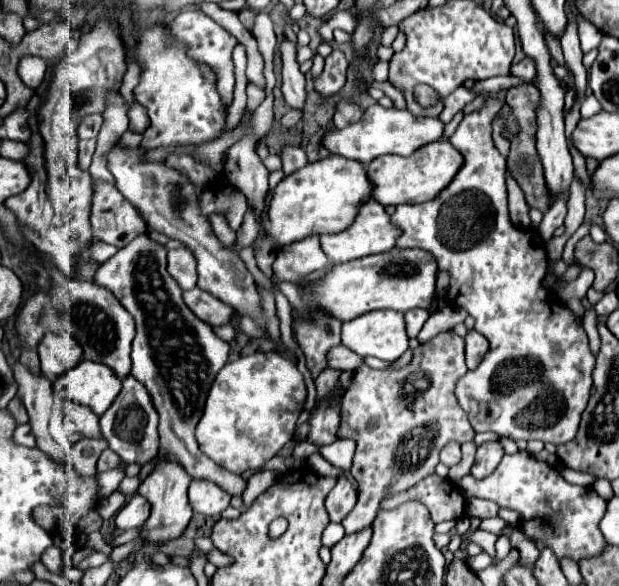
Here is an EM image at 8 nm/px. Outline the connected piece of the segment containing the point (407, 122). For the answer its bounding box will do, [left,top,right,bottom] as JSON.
[323,103,445,165]

